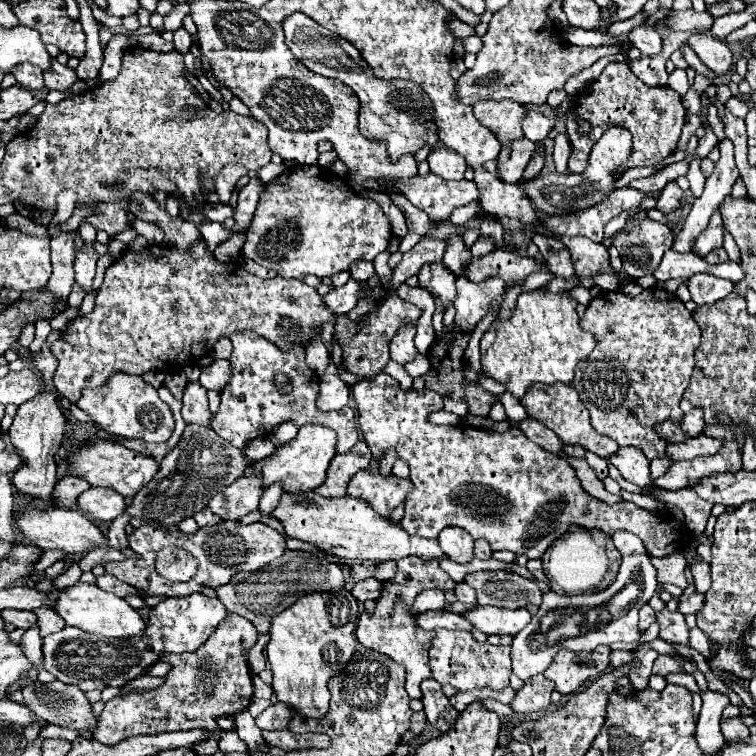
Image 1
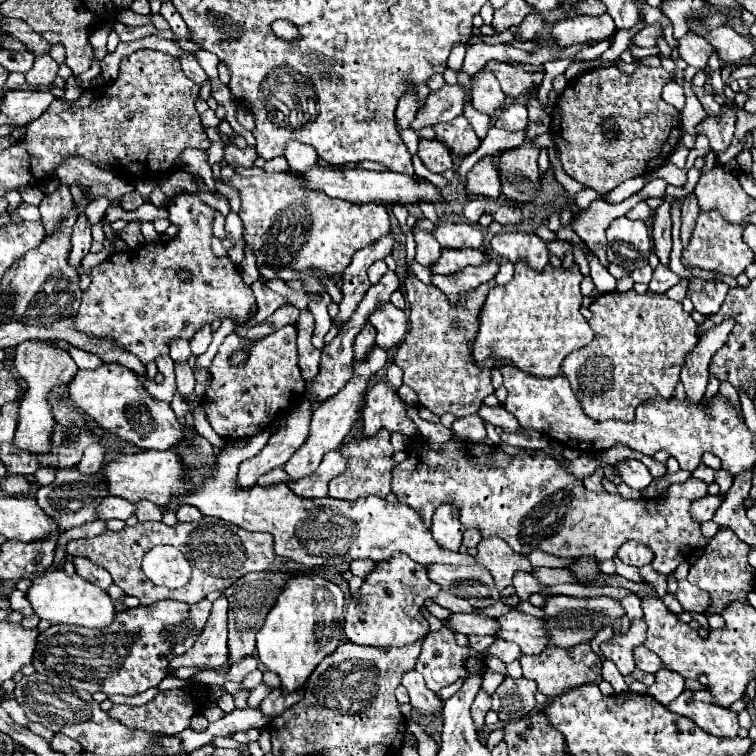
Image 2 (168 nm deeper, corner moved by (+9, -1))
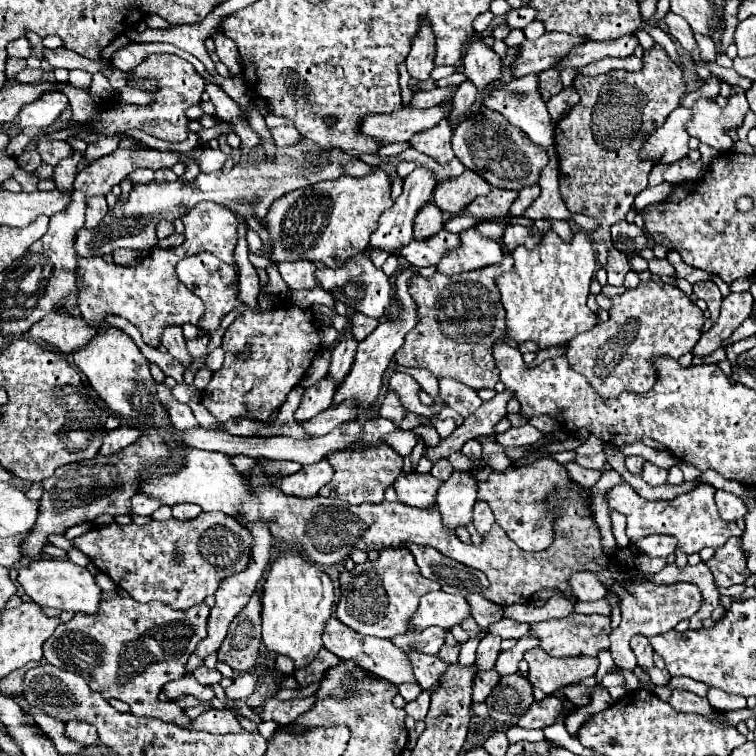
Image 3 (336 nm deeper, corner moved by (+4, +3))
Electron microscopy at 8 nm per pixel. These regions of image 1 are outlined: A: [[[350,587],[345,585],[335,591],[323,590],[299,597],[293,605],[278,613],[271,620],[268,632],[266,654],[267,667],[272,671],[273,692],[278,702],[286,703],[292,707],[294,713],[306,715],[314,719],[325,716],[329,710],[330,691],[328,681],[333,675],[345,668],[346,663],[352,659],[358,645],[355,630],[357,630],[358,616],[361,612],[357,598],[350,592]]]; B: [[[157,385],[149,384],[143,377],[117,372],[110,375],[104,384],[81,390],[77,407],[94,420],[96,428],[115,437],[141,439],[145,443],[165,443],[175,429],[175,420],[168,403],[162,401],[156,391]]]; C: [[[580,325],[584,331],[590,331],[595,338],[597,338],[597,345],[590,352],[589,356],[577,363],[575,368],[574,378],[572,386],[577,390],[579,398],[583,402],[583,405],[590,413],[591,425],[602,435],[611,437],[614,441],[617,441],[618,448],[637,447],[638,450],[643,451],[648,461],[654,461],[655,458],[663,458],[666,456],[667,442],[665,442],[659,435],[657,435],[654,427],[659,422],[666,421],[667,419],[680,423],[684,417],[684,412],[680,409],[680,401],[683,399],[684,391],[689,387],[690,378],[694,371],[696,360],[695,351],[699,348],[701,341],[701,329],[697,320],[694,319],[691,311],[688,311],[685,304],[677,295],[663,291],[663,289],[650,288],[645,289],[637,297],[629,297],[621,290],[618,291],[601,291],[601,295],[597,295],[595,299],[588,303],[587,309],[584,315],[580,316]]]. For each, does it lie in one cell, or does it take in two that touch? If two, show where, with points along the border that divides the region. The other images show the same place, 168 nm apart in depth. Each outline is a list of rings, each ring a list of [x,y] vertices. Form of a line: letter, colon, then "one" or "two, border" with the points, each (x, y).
A: one
B: one
C: one

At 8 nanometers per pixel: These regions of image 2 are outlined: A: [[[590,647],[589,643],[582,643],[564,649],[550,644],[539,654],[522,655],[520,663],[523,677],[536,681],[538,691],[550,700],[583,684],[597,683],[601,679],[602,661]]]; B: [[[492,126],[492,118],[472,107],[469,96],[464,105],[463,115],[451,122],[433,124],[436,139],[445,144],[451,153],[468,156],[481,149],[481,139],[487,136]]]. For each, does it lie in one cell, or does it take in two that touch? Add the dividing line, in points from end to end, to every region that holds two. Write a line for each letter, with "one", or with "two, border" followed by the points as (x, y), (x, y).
A: one
B: two, border (463, 114), (471, 128), (481, 138)

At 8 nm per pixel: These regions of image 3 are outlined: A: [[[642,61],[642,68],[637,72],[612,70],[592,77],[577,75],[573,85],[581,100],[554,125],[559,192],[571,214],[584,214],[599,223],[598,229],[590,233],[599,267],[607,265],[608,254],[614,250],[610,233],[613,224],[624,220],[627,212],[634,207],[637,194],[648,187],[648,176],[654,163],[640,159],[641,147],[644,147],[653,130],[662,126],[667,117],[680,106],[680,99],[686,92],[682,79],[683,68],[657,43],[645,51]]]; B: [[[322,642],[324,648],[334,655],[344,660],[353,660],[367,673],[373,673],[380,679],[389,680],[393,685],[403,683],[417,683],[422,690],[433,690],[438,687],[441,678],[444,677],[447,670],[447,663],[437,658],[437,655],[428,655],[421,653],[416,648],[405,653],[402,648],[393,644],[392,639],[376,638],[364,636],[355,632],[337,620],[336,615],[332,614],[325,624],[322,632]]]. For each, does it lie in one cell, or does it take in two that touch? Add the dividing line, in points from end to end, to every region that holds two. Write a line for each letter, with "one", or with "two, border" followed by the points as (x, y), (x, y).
A: one
B: two, border (406, 653), (412, 676), (416, 682)

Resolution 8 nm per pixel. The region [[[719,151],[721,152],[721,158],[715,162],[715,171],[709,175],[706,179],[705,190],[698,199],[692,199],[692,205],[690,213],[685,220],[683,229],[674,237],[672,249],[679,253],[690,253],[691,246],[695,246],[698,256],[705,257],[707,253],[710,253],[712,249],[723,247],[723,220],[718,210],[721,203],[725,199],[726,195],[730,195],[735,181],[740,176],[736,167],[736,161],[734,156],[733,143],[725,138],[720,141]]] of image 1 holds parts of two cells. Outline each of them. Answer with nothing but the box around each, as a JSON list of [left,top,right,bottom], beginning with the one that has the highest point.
[[672,138,740,253],[693,213,723,257]]

